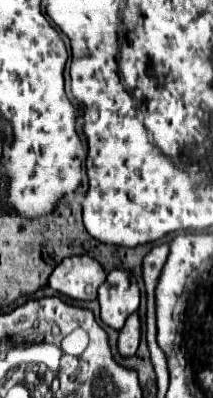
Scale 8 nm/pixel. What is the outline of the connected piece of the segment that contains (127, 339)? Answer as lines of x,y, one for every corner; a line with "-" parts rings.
135,312
133,316
129,316
125,326
119,330
119,352
121,352
121,356
135,354
139,340
141,340
141,320
139,320
139,314

